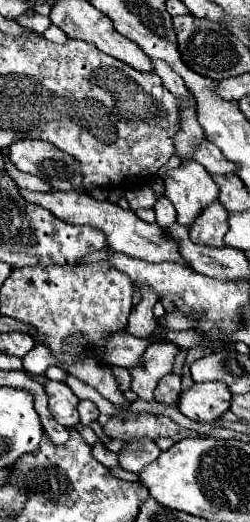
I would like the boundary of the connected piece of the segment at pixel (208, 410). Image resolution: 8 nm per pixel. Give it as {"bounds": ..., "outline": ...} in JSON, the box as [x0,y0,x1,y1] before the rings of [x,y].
{"bounds":[178,381,232,423],"outline":[[[222,381],[194,383],[188,391],[180,393],[178,409],[188,419],[210,423],[230,409],[230,397],[232,393]]]}

